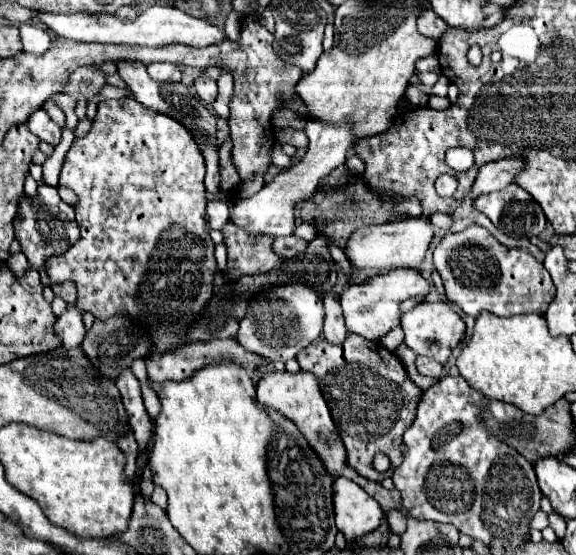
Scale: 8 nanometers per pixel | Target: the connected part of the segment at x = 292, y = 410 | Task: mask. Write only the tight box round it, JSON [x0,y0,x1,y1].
[257,372,401,512]

